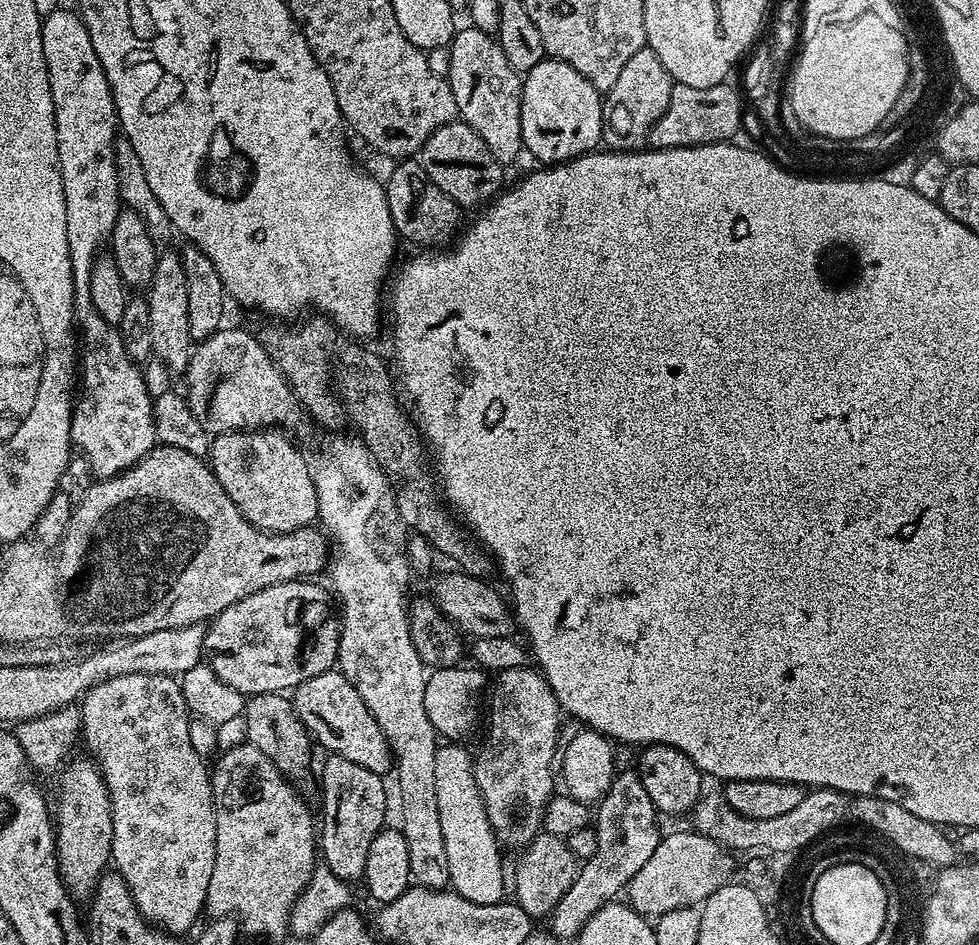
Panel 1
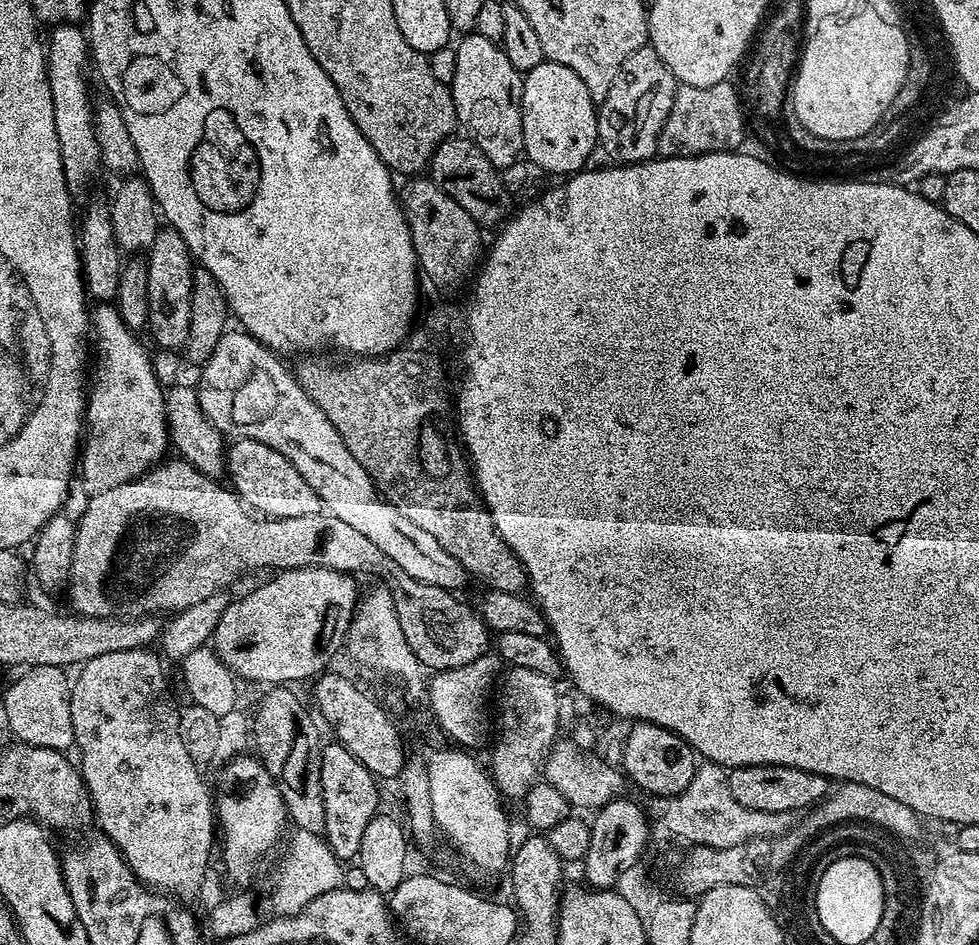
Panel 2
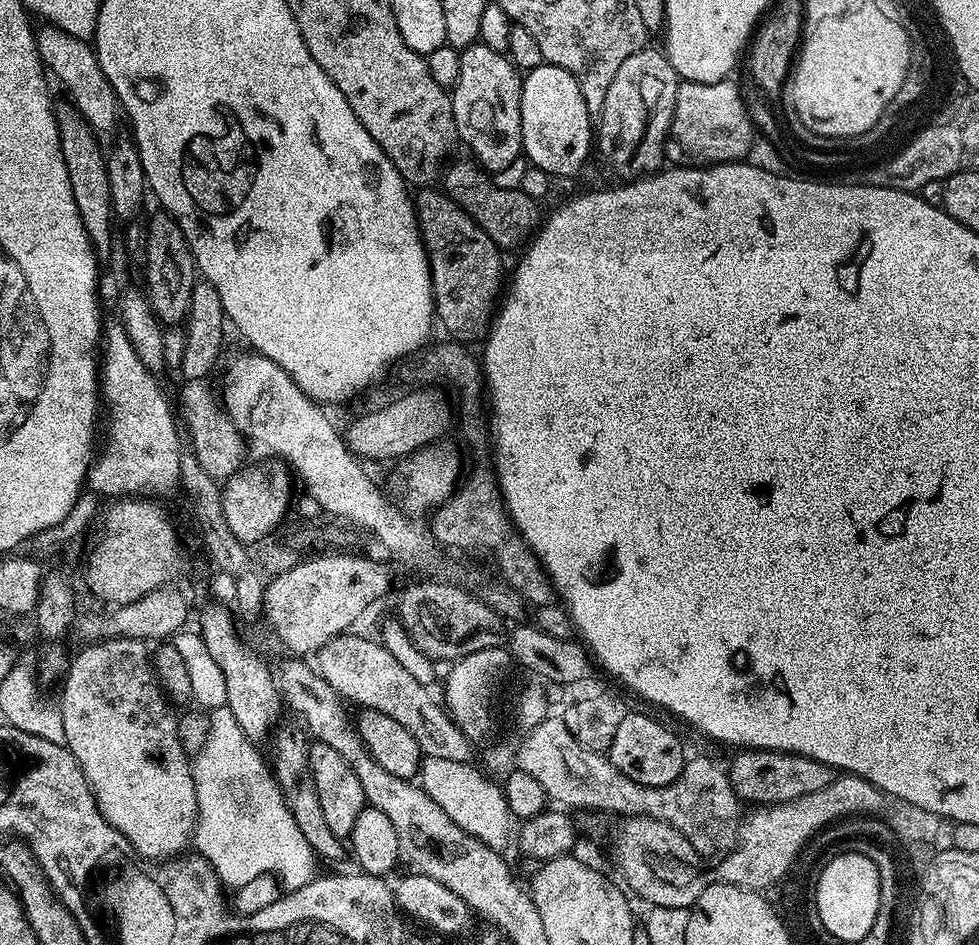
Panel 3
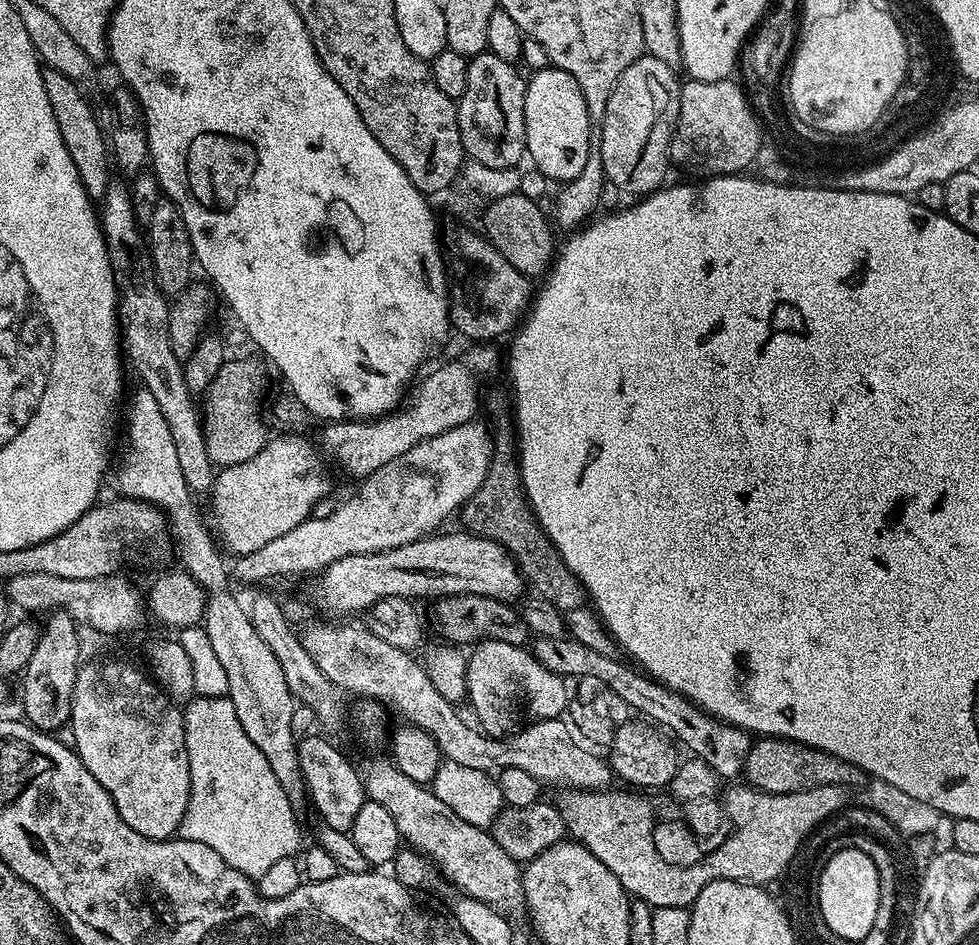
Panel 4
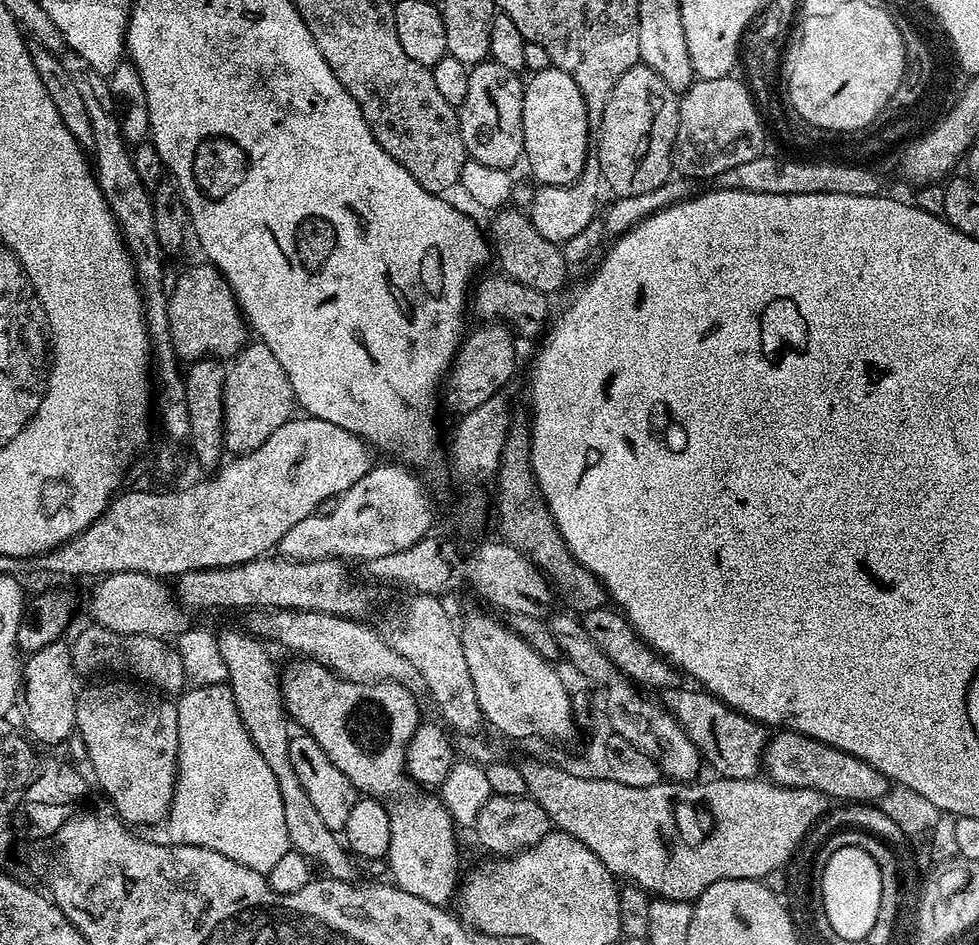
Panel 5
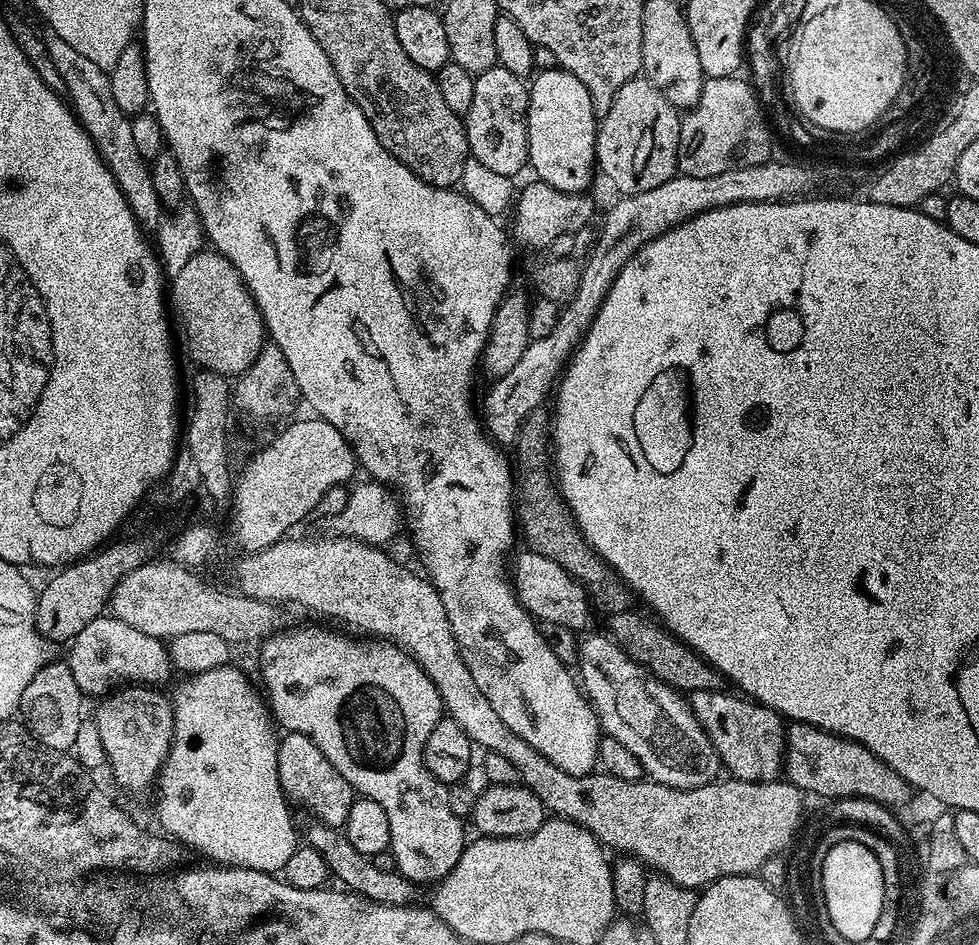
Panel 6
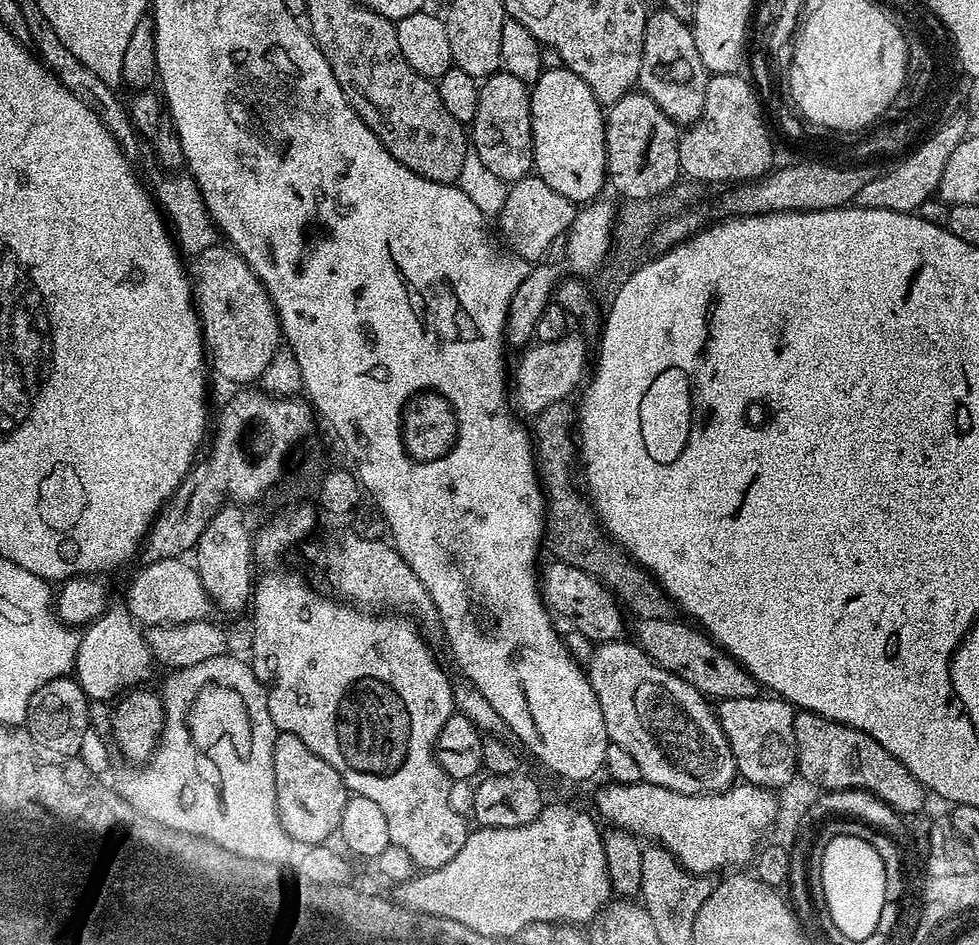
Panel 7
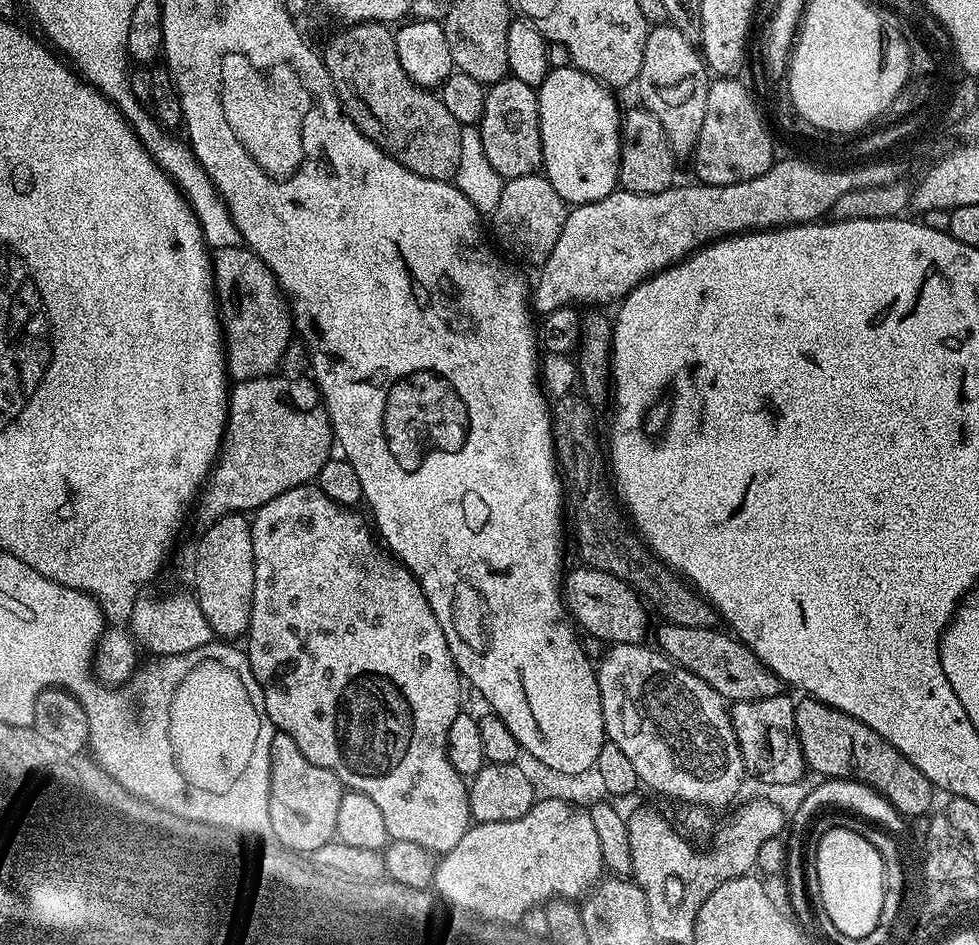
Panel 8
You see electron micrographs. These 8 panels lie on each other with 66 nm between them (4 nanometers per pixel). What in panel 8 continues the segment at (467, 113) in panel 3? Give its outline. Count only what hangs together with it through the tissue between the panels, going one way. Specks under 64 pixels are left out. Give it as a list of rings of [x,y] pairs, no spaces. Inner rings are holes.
[[[511,74],[486,91],[485,106],[478,125],[482,150],[486,150],[490,166],[494,166],[505,181],[539,173],[544,163],[536,94],[537,89],[526,86],[526,82],[518,82],[518,78]]]

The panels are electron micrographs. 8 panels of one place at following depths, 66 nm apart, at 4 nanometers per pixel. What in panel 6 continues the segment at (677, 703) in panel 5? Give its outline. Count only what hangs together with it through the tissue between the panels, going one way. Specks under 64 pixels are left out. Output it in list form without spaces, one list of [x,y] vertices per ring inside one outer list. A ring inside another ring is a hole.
[[[707,688],[687,693],[686,699],[692,707],[694,718],[701,724],[720,756],[723,771],[731,779],[746,782],[775,780],[784,766],[786,721],[780,713],[764,704],[736,696],[727,696],[724,690]]]

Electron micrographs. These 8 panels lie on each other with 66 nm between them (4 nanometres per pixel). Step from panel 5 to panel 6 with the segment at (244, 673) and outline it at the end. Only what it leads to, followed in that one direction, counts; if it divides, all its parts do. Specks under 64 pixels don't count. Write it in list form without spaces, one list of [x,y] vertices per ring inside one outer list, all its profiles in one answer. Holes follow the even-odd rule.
[[[312,822],[305,832],[302,832],[302,840],[305,845],[313,848],[324,859],[327,871],[333,876],[336,875],[341,880],[347,891],[355,892],[356,895],[364,897],[366,900],[376,900],[380,904],[412,904],[412,895],[418,892],[417,885],[411,880],[401,876],[399,872],[393,870],[385,872],[378,870],[374,866],[371,856],[358,854],[354,846],[350,846],[348,837],[338,828],[331,828],[319,822]]]

